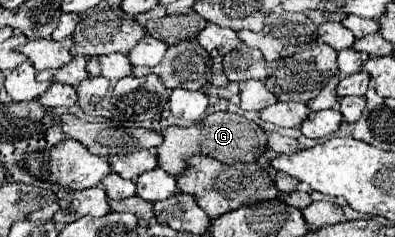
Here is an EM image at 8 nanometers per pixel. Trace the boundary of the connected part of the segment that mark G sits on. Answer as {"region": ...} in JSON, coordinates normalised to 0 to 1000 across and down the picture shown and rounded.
{"region":[[[544,473],[473,540],[423,532],[413,549],[413,608],[397,624],[397,684],[403,684],[397,700],[448,743],[468,717],[468,667],[494,650],[534,658],[565,692],[641,684],[671,641],[671,599],[676,599],[676,557],[641,506],[625,506],[620,489],[585,481],[585,473]]]}

